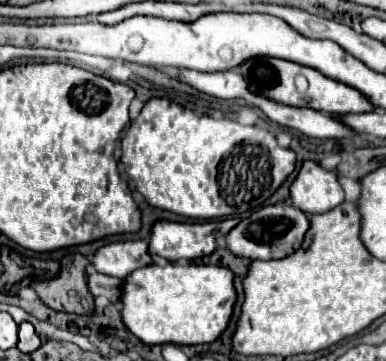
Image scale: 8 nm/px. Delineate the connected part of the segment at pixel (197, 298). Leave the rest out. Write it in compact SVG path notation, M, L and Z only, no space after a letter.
M168 263L164 267L160 265L146 265L130 273L122 281L122 295L120 295L120 315L126 329L136 335L142 343L148 345L200 345L200 343L212 343L228 325L228 319L232 315L232 305L236 301L236 291L232 285L232 271L226 267L216 265L180 265L180 263Z

